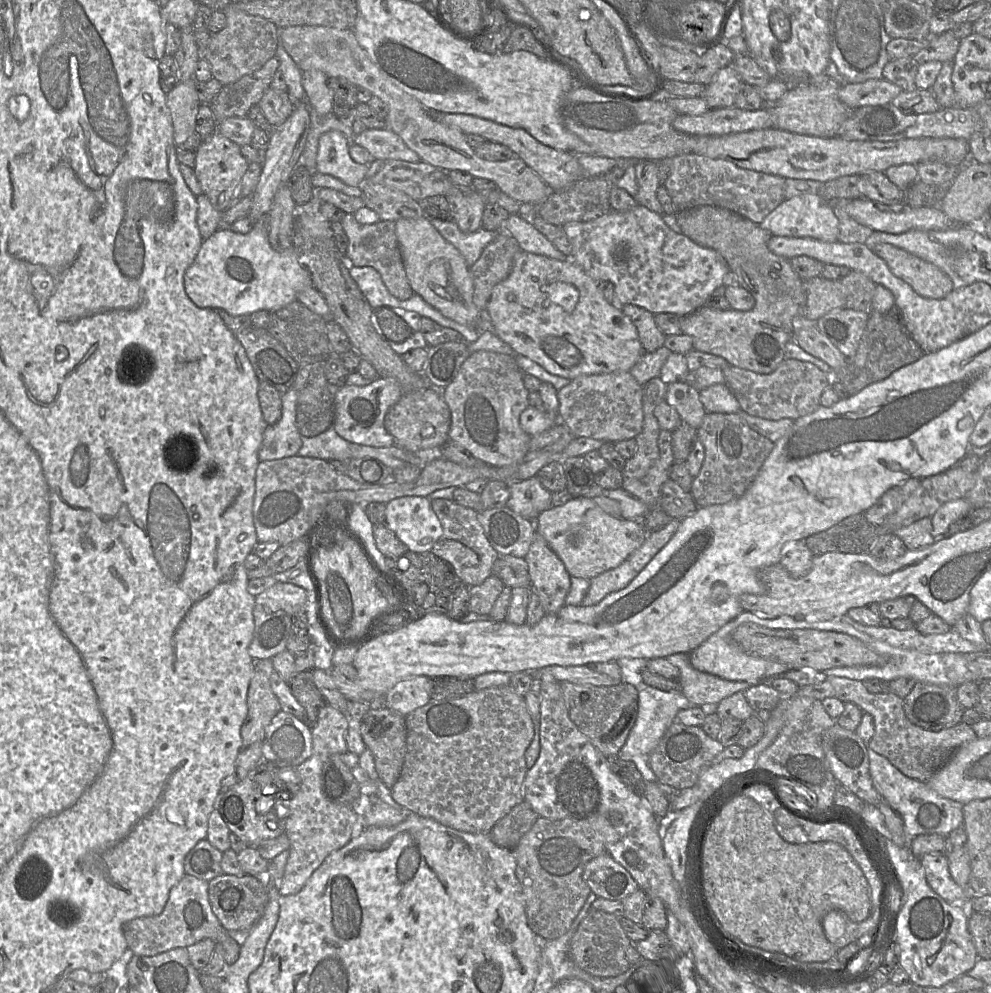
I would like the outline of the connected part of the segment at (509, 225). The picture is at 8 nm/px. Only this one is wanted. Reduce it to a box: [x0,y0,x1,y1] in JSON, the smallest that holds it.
[503,214,570,261]

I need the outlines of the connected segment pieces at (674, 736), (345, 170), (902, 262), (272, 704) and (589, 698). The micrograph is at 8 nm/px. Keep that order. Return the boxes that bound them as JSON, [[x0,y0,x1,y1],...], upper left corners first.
[[647,720,724,790],[316,131,369,186],[869,243,954,299],[241,659,281,748],[560,681,638,757]]

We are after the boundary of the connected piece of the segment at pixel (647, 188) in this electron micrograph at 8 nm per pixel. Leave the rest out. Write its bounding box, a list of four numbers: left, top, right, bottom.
[635,160,664,216]

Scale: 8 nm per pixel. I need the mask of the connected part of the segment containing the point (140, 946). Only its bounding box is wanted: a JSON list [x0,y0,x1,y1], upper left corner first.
[122,874,242,965]

